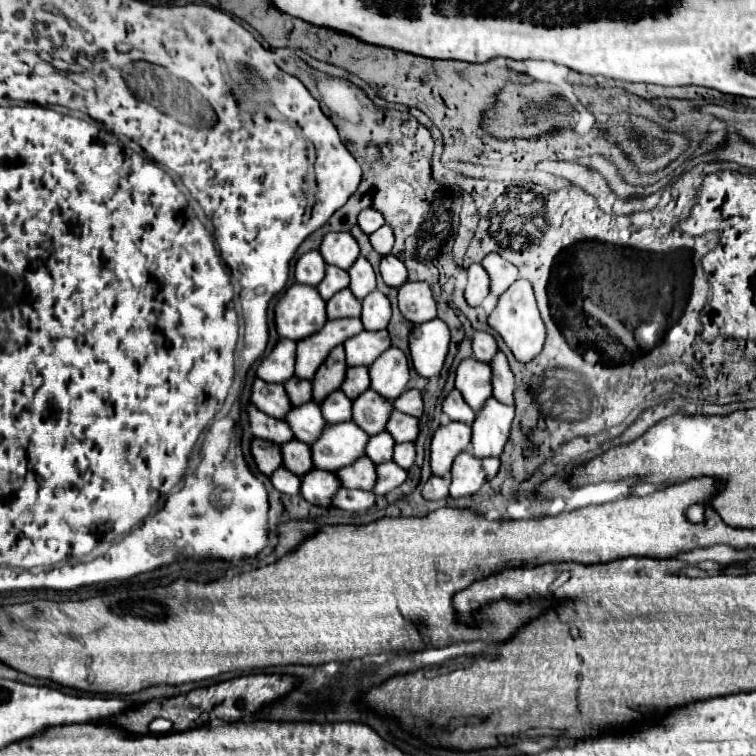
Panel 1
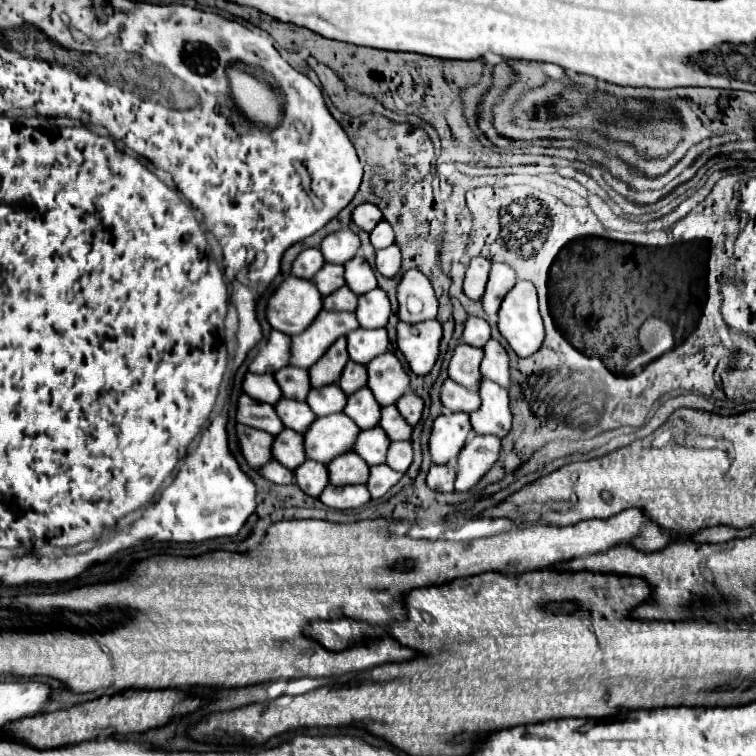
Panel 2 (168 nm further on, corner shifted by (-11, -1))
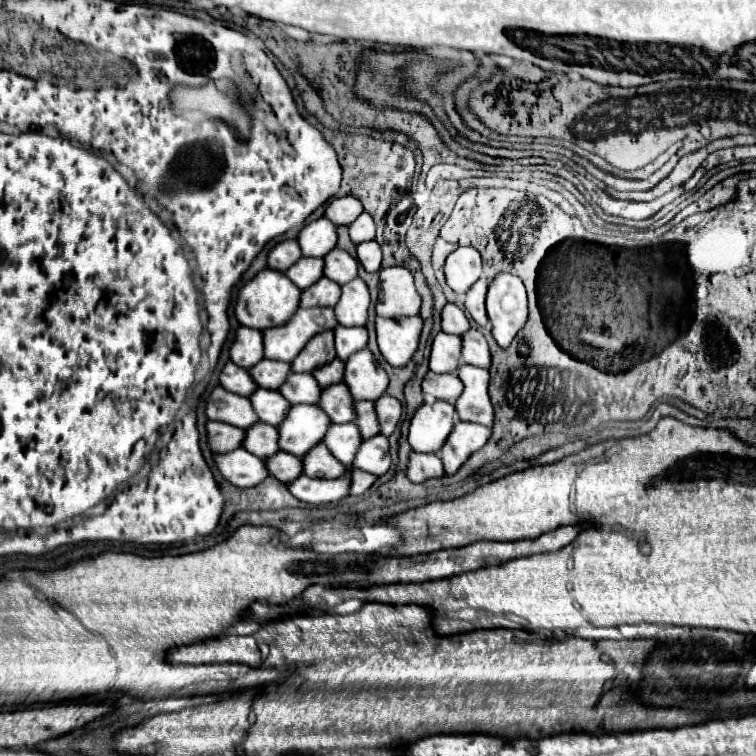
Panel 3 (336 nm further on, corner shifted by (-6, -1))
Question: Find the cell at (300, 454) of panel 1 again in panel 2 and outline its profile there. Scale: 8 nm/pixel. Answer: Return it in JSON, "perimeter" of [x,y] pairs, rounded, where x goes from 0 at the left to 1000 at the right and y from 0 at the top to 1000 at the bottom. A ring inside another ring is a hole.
{"perimeter":[[[378,566],[373,574],[365,577],[360,601],[362,601],[362,608],[368,608],[370,614],[376,614],[384,622],[392,622],[392,616],[399,616],[405,608],[402,577]]]}

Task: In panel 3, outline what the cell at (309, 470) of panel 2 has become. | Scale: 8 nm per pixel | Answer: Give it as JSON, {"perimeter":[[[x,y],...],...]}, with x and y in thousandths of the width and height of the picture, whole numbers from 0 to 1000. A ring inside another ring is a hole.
{"perimeter":[[[369,595],[369,601],[364,601],[364,606],[353,606],[351,616],[353,616],[356,627],[364,630],[374,640],[382,640],[385,635],[390,635],[393,630],[401,627],[398,608],[374,595]]]}

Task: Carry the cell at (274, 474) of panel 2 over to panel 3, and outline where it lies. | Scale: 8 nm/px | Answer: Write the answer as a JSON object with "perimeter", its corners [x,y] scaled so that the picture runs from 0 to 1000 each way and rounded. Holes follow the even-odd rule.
{"perimeter":[[[324,593],[300,598],[300,601],[282,601],[282,611],[290,627],[313,646],[340,643],[356,630],[351,611],[329,601]]]}

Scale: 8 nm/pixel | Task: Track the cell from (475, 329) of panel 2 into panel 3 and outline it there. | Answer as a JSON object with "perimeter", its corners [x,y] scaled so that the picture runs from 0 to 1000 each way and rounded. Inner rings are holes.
{"perimeter":[[[589,402],[586,413],[583,413],[583,437],[591,442],[604,442],[610,444],[612,439],[618,439],[620,426],[612,415],[612,410],[607,410],[602,402]]]}

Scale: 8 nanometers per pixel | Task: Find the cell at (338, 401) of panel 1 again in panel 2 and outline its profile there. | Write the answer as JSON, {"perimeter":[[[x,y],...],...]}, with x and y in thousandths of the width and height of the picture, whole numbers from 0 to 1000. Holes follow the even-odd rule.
{"perimeter":[[[434,508],[429,513],[413,513],[405,532],[418,550],[434,550],[455,545],[455,532],[460,532],[460,524],[450,516],[450,511]]]}

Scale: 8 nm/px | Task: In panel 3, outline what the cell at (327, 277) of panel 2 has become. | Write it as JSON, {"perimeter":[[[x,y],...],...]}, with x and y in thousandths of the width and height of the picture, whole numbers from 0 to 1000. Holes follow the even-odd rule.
{"perimeter":[[[396,341],[396,347],[390,347],[390,352],[385,352],[377,360],[377,365],[385,373],[390,373],[396,384],[403,384],[427,365],[427,344],[425,341]]]}

